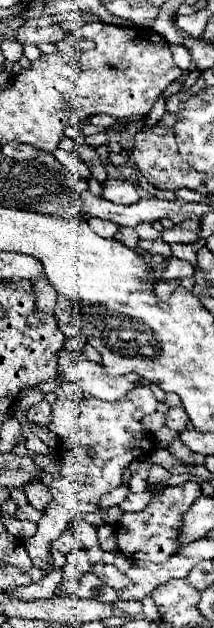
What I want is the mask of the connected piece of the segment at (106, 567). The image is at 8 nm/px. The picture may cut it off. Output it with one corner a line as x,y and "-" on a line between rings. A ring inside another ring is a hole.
104,562
96,564
96,566
92,568
92,572
94,572
100,580
104,580
110,588
114,588
114,590
122,590
122,588
126,588
128,584
132,584
130,578
120,572
116,566
110,566
110,564
104,564

